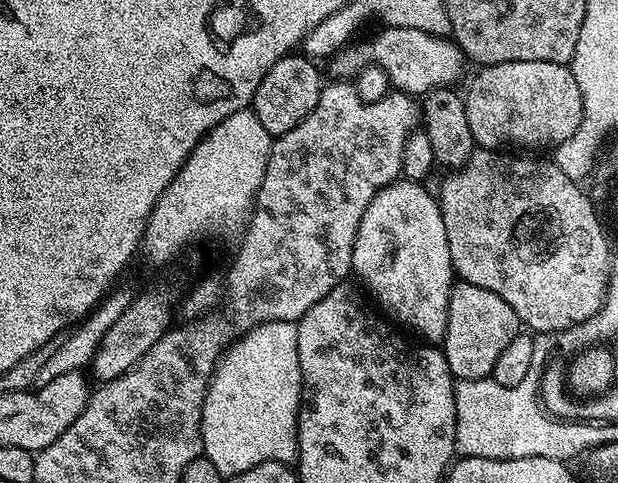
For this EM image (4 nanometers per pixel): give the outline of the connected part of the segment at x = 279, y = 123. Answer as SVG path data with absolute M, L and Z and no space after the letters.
M301 52L285 54L275 64L271 64L267 76L259 80L259 88L255 88L253 93L252 112L259 116L259 124L263 124L263 128L267 128L271 135L291 132L291 128L302 122L311 112L311 108L315 108L315 104L319 104L323 79L317 71L316 64L313 63L316 61L302 54Z

